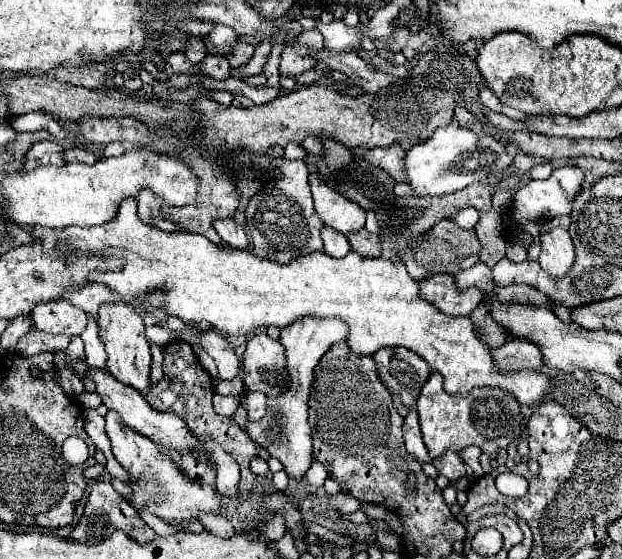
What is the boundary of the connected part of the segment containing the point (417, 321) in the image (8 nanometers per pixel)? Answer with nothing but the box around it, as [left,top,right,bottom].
[23,200,553,406]

